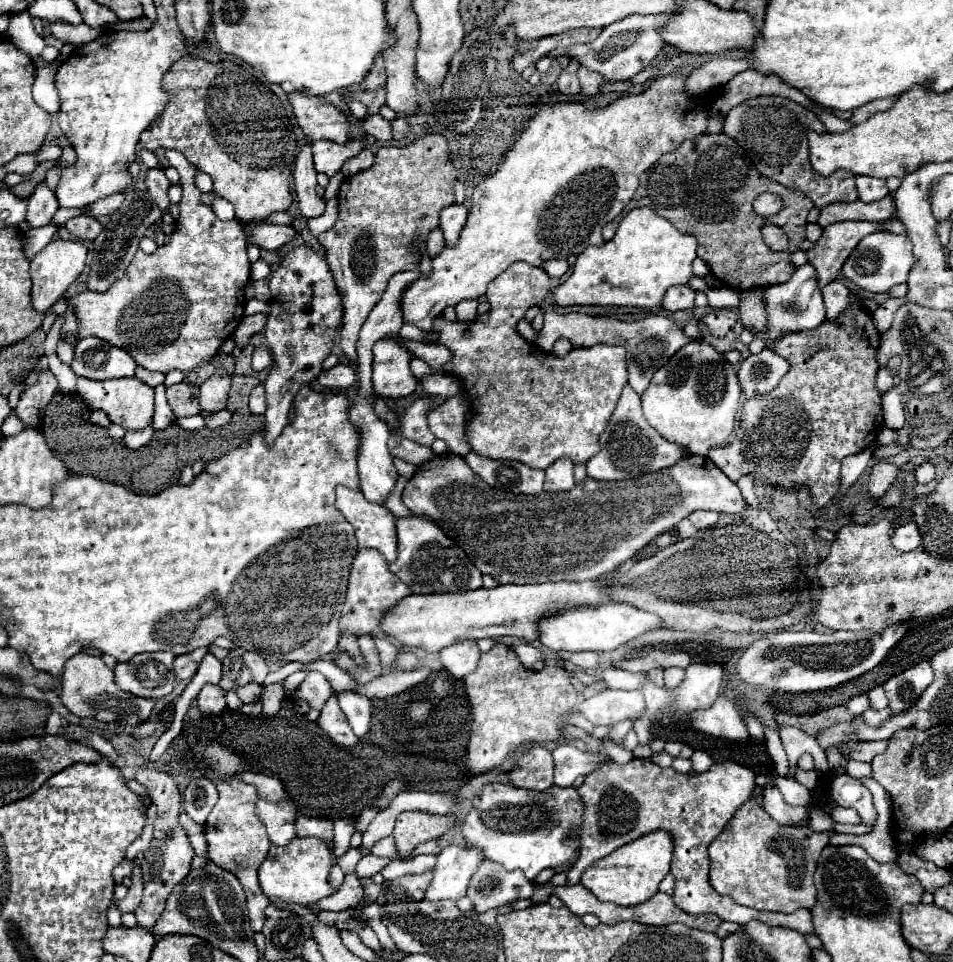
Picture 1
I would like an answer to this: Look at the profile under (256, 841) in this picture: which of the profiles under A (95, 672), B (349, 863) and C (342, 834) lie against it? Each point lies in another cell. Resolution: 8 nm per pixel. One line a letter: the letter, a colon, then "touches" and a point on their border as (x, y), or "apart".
A: apart
B: apart
C: apart

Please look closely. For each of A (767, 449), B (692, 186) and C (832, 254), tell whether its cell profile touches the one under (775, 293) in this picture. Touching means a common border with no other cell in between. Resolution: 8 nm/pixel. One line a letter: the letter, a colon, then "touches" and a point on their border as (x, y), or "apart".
A: touches (798, 330)
B: touches (784, 282)
C: touches (816, 274)

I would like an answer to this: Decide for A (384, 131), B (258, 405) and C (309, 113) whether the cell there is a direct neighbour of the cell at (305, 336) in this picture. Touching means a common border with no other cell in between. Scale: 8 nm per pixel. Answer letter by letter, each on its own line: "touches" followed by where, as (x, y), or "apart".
A: apart
B: touches (265, 398)
C: apart

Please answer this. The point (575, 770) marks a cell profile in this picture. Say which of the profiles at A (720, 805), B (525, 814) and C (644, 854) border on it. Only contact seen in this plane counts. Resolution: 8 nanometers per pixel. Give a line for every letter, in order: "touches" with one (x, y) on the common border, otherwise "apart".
A: touches (598, 766)
B: touches (561, 785)
C: apart

